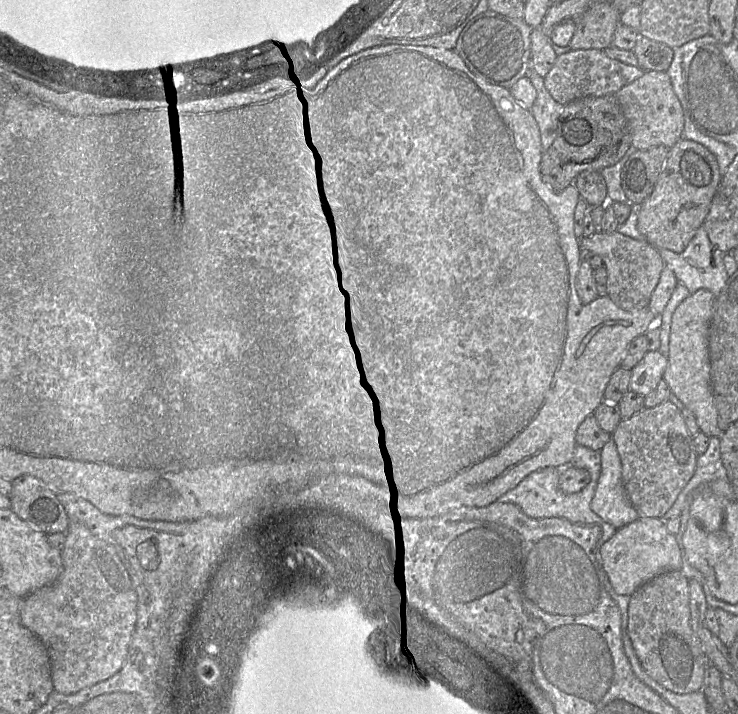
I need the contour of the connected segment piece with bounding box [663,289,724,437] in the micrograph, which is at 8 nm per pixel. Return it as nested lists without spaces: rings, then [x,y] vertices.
[[[699,289],[688,296],[672,317],[668,364],[663,379],[678,399],[692,411],[701,432],[709,437],[721,437],[718,411],[711,388],[710,357],[708,349],[709,328],[716,296],[708,289]]]

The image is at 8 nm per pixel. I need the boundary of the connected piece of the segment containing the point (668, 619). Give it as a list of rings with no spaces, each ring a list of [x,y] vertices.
[[[680,570],[658,574],[630,596],[628,633],[644,671],[658,684],[677,694],[703,689],[709,660],[693,634],[689,583]]]

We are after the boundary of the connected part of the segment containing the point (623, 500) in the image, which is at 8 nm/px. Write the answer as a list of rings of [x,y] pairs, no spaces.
[[[609,440],[600,450],[601,473],[592,510],[616,529],[636,521],[639,515],[626,494],[622,480],[622,463],[616,443]]]

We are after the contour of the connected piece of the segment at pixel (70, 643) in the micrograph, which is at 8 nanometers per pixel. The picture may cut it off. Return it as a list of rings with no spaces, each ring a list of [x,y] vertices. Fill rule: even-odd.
[[[70,523],[61,557],[63,571],[53,583],[24,597],[19,620],[47,648],[54,690],[70,695],[110,678],[122,668],[136,625],[138,598],[115,547],[92,534],[84,524]]]

